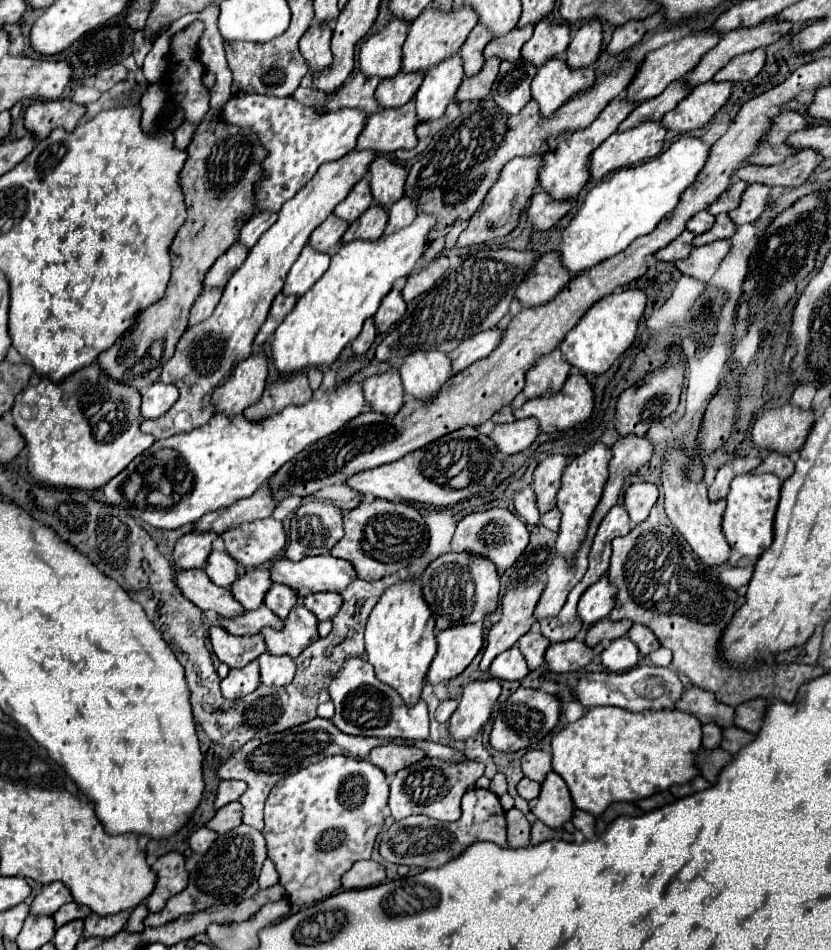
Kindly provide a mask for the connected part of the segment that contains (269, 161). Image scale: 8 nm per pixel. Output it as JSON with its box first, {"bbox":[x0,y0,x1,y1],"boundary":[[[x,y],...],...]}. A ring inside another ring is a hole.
{"bbox":[223,95,367,213],"boundary":[[[237,95],[237,97],[231,97],[229,103],[223,107],[223,119],[231,125],[251,127],[259,135],[263,147],[269,153],[267,159],[263,161],[263,175],[265,177],[255,187],[257,213],[261,213],[261,211],[277,213],[281,209],[281,205],[287,199],[291,199],[317,173],[321,163],[341,159],[349,151],[353,151],[355,145],[357,145],[357,137],[367,123],[367,117],[361,109],[341,109],[341,111],[331,111],[331,113],[317,115],[313,109],[301,105],[293,97],[279,99],[279,97],[267,97],[267,95]]]}

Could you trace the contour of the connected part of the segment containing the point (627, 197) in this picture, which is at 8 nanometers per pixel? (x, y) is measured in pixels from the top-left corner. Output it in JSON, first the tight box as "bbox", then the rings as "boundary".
{"bbox":[561,137,709,275],"boundary":[[[681,137],[665,153],[637,167],[623,167],[609,179],[599,181],[587,193],[581,209],[561,233],[561,265],[577,275],[597,263],[625,251],[633,239],[651,233],[657,223],[673,211],[685,187],[689,187],[709,157],[709,147],[697,137]]]}

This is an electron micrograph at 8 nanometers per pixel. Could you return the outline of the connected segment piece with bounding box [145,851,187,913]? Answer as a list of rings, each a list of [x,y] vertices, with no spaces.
[[[171,851],[153,863],[153,871],[157,871],[159,879],[157,879],[153,893],[147,897],[145,903],[151,913],[157,913],[165,907],[169,897],[177,895],[179,891],[183,891],[187,887],[185,857],[177,851]]]

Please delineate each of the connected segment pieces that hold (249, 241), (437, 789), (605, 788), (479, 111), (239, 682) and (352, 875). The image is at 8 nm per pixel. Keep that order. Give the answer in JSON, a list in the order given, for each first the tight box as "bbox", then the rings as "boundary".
[{"bbox":[239,215,277,249],"boundary":[[[255,215],[253,219],[249,219],[239,235],[239,241],[245,243],[249,249],[259,241],[259,237],[277,221],[277,215]]]},{"bbox":[389,757,483,821],"boundary":[[[423,757],[413,767],[405,771],[397,771],[391,781],[391,795],[389,795],[389,811],[393,819],[403,819],[407,815],[423,813],[427,817],[439,821],[457,821],[461,815],[461,797],[463,793],[475,785],[475,781],[483,775],[483,763],[479,761],[459,761],[459,763],[445,763],[439,759]]]},{"bbox":[551,707,701,815],"boundary":[[[593,707],[551,737],[551,765],[571,791],[573,805],[601,815],[615,801],[637,801],[697,775],[693,753],[701,747],[701,723],[679,709],[631,713],[617,707]]]},{"bbox":[405,61,641,239],"boundary":[[[627,61],[615,73],[605,75],[599,83],[589,87],[585,95],[575,95],[569,99],[569,103],[559,107],[549,119],[541,119],[535,99],[531,99],[517,115],[507,115],[501,111],[491,97],[463,103],[461,115],[443,129],[437,143],[411,167],[405,183],[405,195],[419,197],[419,211],[427,211],[437,217],[437,227],[431,231],[431,239],[437,239],[441,233],[447,235],[457,223],[467,221],[489,193],[489,187],[493,187],[493,183],[499,179],[501,169],[513,157],[539,155],[543,153],[543,145],[549,137],[593,123],[603,107],[607,107],[609,101],[619,97],[629,87],[639,67],[641,63]]]},{"bbox":[221,661,261,699],"boundary":[[[251,661],[241,669],[231,669],[229,675],[221,681],[221,693],[225,699],[239,699],[253,693],[261,685],[259,663]]]},{"bbox":[343,861,385,889],"boundary":[[[357,861],[343,877],[343,889],[365,889],[373,885],[381,885],[385,881],[385,869],[375,861]]]}]

